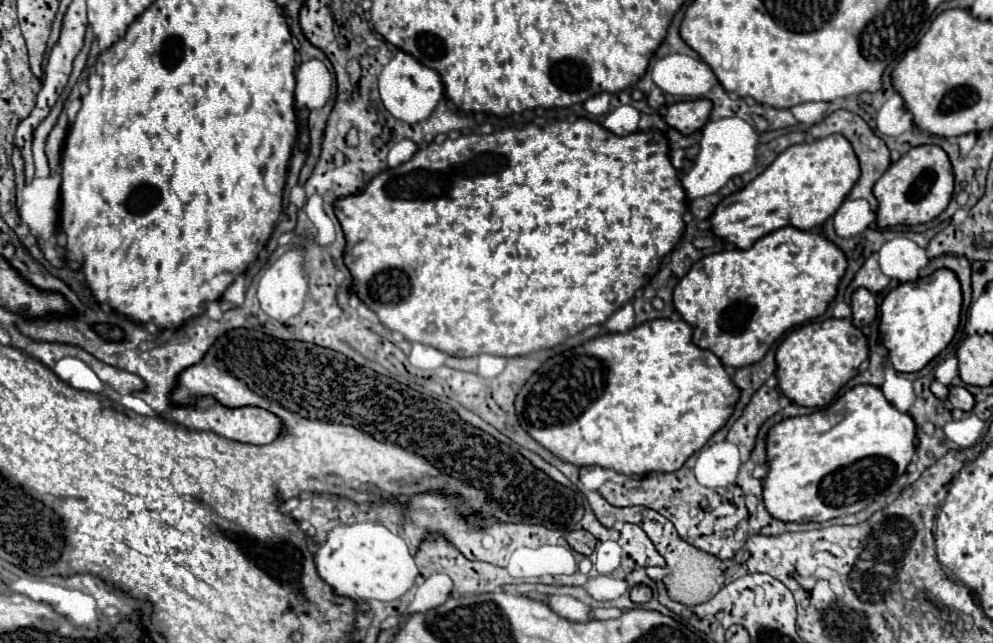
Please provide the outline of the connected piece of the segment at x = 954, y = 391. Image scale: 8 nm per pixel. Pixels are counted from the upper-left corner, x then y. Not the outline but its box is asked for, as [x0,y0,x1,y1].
[948,386,974,412]

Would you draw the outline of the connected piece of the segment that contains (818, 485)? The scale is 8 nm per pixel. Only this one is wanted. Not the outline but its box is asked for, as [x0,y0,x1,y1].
[764,384,916,522]

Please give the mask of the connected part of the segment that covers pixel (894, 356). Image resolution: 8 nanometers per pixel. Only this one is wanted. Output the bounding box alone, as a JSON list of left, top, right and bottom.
[880,268,960,372]

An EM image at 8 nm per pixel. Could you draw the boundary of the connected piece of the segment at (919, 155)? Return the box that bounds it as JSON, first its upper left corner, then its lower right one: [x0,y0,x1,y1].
[874,144,954,228]

